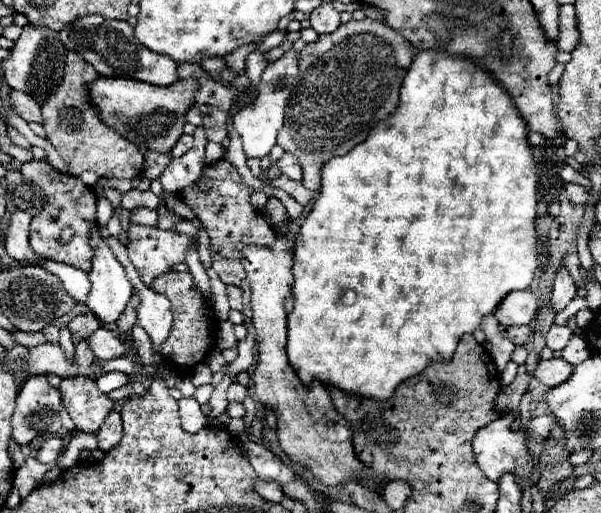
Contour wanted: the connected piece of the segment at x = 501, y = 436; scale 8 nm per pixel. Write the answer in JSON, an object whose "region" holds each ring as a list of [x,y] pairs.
{"region":[[[503,416],[503,418],[497,418],[495,422],[487,424],[485,428],[479,428],[475,432],[475,438],[473,438],[473,452],[475,452],[475,460],[479,464],[479,468],[485,472],[485,476],[489,480],[497,480],[501,474],[505,472],[513,472],[517,474],[517,480],[521,482],[521,490],[523,488],[529,488],[531,486],[531,454],[529,454],[529,448],[527,448],[527,442],[523,438],[523,434],[519,432],[519,428],[523,426],[521,418],[513,418],[513,416]]]}

